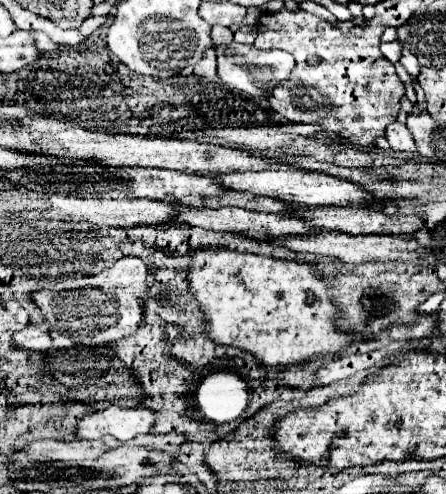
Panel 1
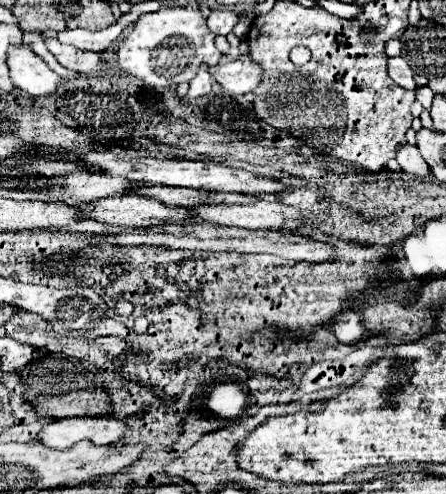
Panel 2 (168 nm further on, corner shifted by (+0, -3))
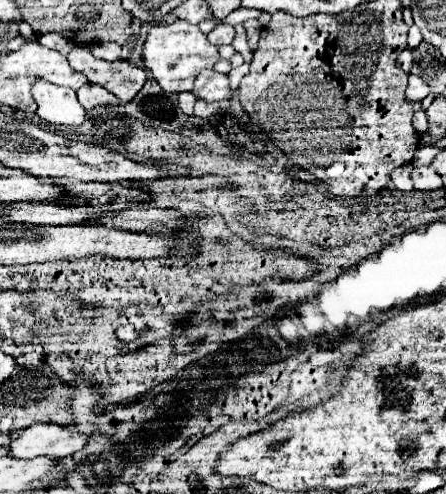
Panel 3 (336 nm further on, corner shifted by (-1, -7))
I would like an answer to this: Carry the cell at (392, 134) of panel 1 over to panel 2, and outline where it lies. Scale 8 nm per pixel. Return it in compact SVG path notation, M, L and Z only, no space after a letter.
M402 143L396 151L396 161L400 163L400 167L414 175L414 177L426 177L430 173L430 167L428 163L422 159L420 151L416 145L410 145L410 143Z

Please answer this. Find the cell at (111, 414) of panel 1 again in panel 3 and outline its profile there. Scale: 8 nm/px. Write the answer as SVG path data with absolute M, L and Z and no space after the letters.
M31 423L27 429L17 431L9 443L9 455L17 459L33 457L67 457L87 443L87 435L61 427L55 423Z

